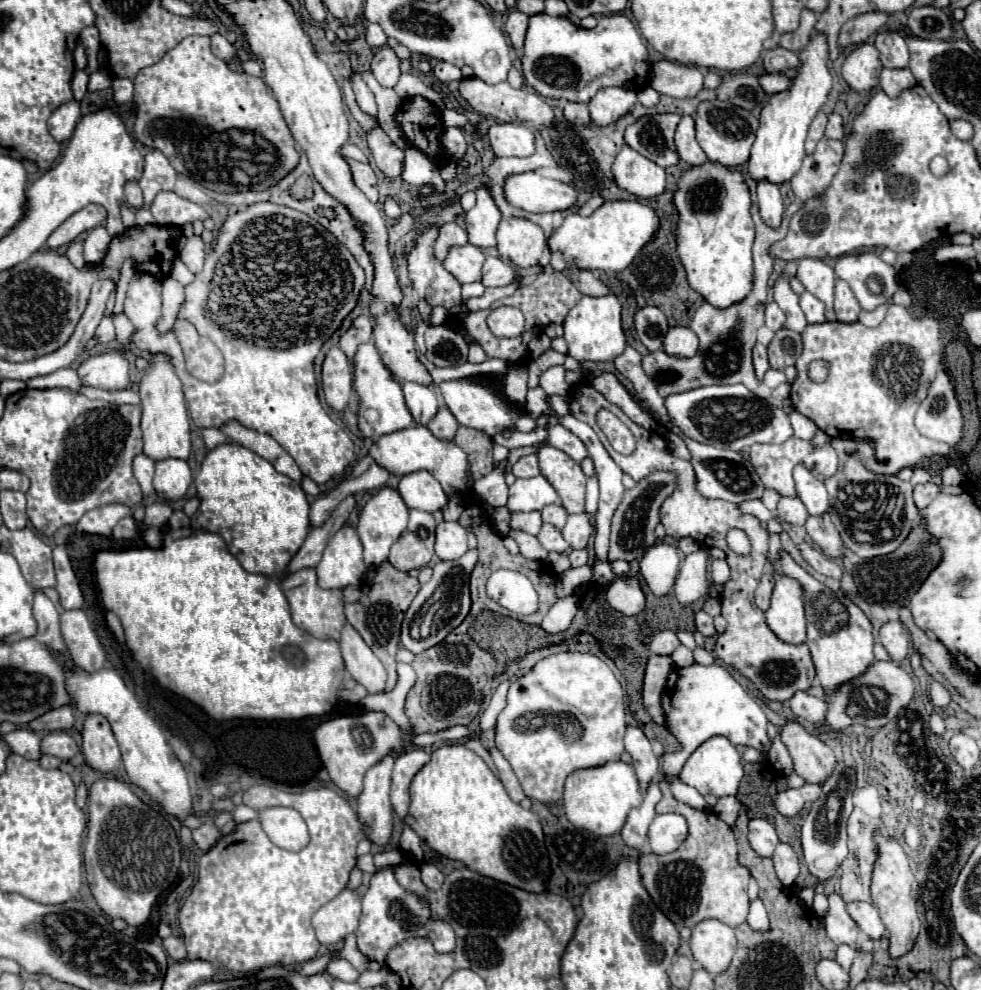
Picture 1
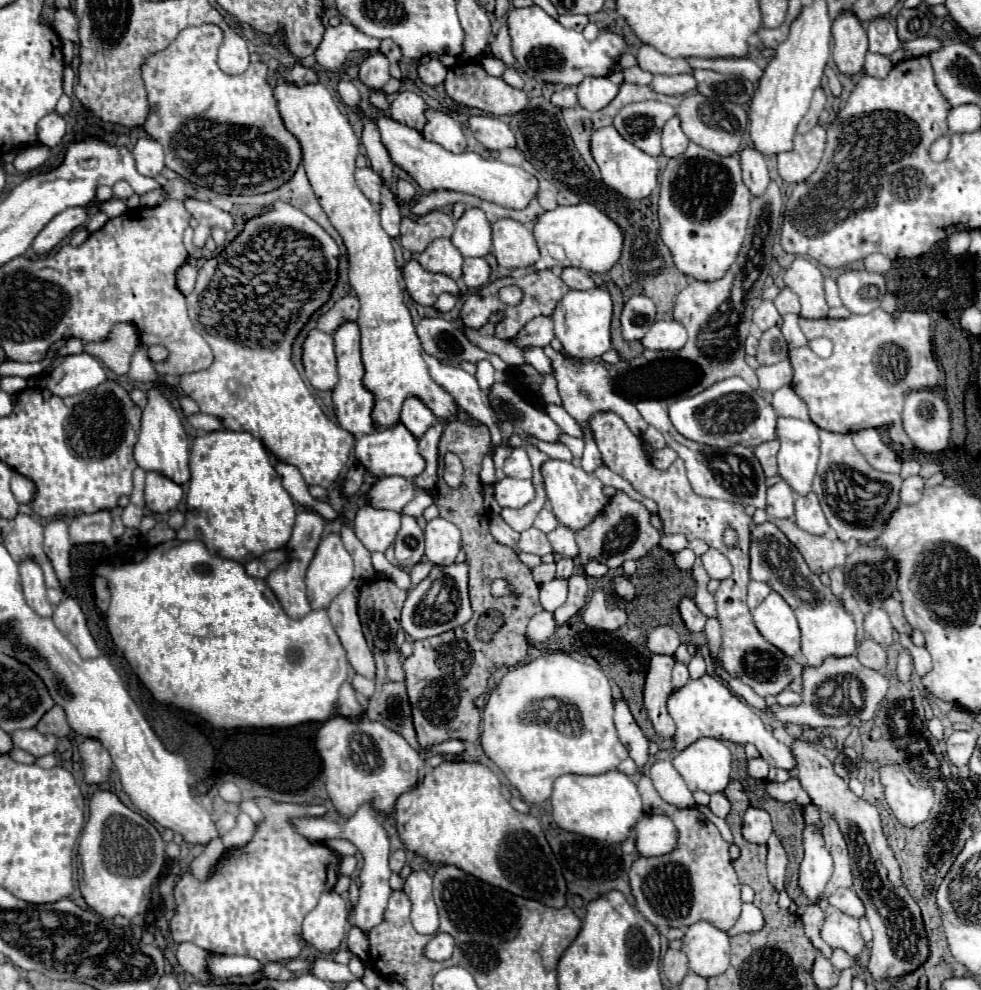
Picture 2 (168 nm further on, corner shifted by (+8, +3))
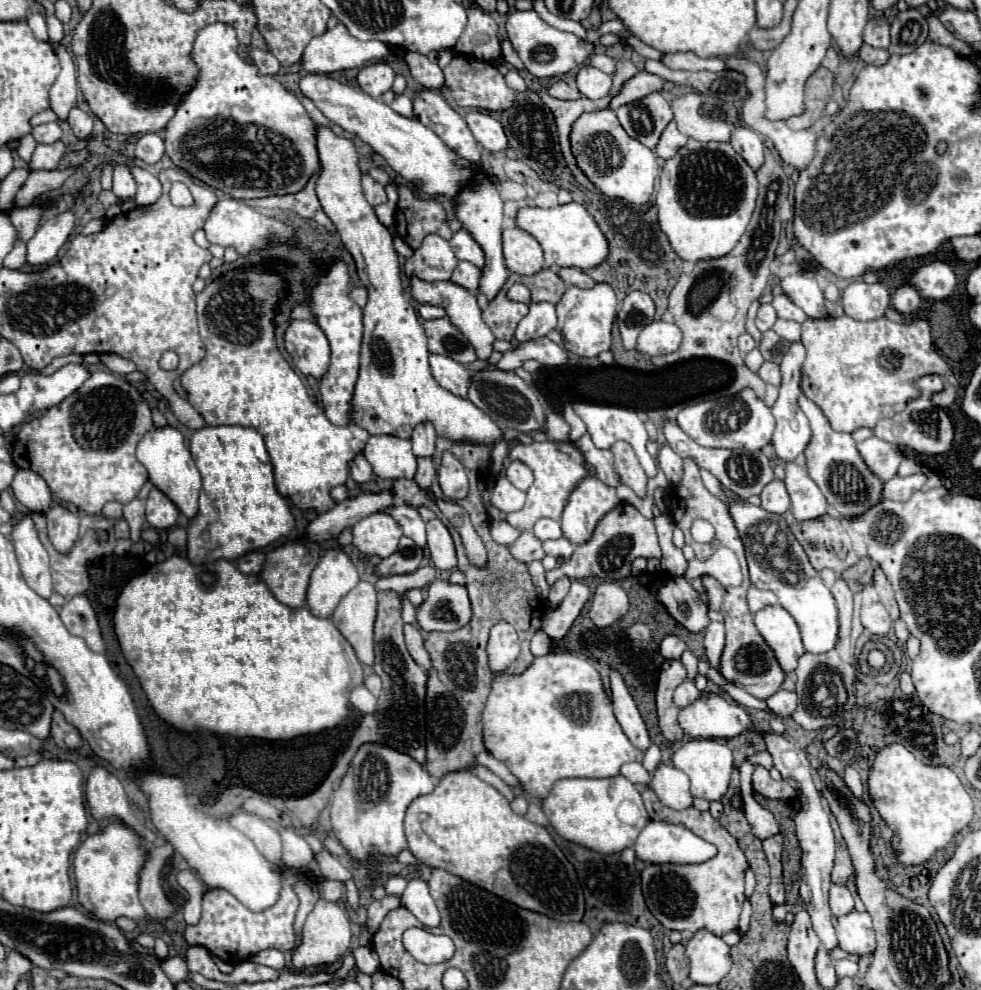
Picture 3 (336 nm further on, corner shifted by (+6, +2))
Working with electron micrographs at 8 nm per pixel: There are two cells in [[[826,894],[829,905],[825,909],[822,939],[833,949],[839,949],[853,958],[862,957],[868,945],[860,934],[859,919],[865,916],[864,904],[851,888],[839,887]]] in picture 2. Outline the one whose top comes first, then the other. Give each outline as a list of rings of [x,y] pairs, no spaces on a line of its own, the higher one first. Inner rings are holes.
[[[839,887],[832,890],[834,894],[826,894],[829,905],[835,906],[836,909],[840,909],[844,914],[853,916],[853,918],[860,919],[865,916],[864,904],[860,897],[856,895],[851,888]]]
[[[835,906],[825,909],[825,922],[821,930],[822,939],[833,949],[839,949],[853,958],[862,957],[868,945],[860,934],[859,919],[844,914]]]

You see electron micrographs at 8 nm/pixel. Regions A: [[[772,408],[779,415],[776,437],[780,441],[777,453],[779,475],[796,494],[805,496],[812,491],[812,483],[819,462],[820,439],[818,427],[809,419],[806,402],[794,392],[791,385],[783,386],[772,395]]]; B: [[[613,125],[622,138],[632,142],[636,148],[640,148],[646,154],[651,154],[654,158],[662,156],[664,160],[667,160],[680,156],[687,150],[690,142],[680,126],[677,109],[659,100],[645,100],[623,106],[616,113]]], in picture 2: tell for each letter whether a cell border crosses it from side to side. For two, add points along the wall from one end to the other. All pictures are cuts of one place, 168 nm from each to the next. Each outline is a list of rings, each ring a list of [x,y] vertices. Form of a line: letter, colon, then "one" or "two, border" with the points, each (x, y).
A: two, border (779, 416), (793, 416), (809, 420)
B: two, border (676, 116), (671, 117), (661, 127), (660, 145), (662, 155)

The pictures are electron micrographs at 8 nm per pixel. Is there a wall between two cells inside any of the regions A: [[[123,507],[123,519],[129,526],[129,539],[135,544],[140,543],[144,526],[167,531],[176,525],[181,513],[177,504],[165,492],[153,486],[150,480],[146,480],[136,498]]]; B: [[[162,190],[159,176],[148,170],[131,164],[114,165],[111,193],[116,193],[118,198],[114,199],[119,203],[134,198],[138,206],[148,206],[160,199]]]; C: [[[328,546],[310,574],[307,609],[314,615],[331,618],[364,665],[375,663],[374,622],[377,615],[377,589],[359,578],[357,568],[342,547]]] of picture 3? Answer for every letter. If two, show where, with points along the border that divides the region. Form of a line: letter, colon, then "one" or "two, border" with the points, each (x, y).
A: two, border (152, 485), (144, 507), (146, 524)
B: two, border (129, 165), (129, 172), (136, 185), (134, 198)
C: two, border (360, 579), (337, 603), (330, 615), (331, 617)

